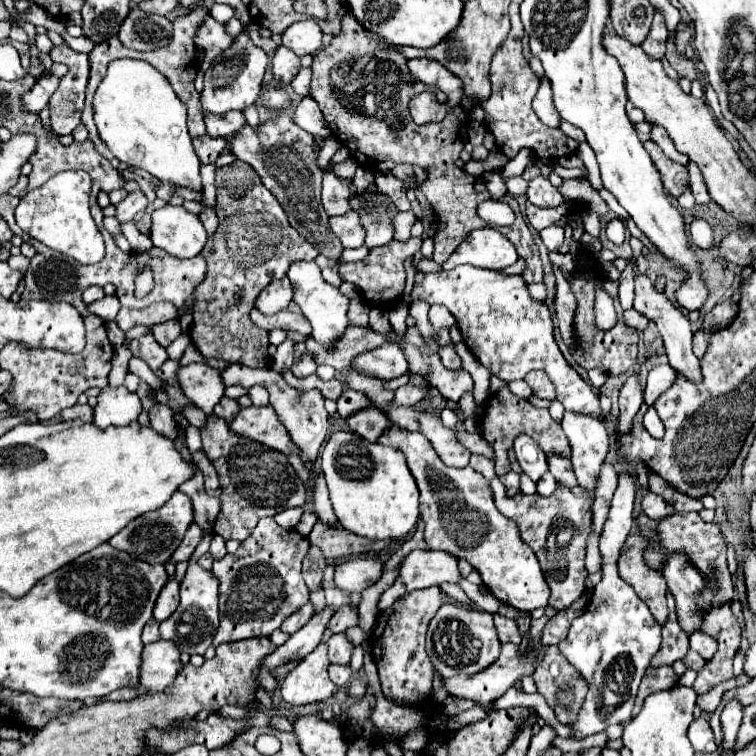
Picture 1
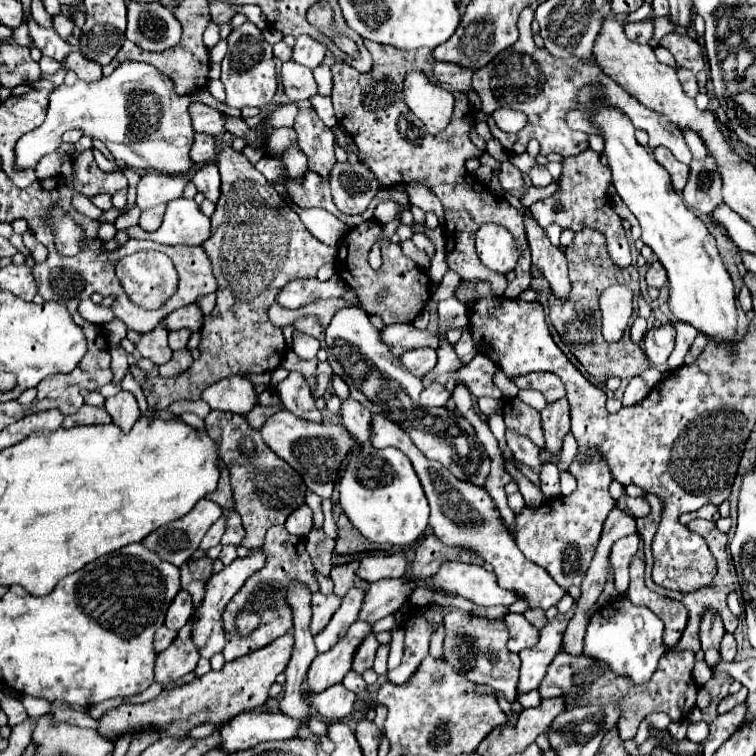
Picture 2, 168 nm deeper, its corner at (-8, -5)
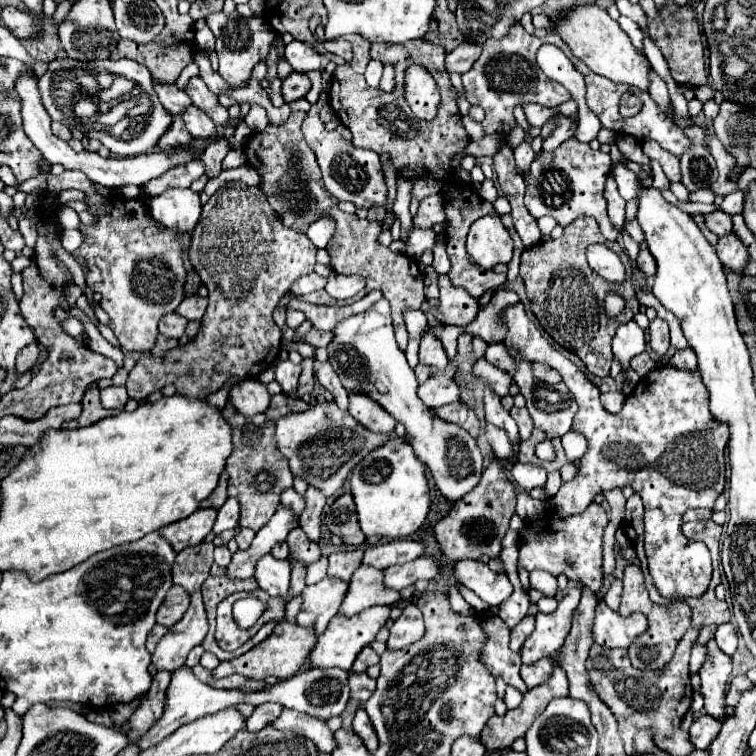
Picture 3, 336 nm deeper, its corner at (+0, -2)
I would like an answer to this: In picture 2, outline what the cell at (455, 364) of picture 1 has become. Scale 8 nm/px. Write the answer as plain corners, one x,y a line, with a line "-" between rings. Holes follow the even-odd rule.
468,327
462,331
462,337
454,345
454,349
456,349
456,353
458,353
458,357
460,357
462,363
470,363
474,359
474,355
478,353
478,349
476,349
476,345
472,341
472,335
470,335
470,329

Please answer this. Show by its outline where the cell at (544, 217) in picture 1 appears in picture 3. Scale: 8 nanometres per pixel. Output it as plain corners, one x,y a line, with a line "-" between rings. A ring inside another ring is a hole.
568,138
554,152
538,154
532,162
530,170
524,174
526,180
526,208
538,220
542,216
552,216
562,228
566,228
572,220
580,216
596,218
602,236
608,242
616,242
618,230
610,222
606,214
606,200
602,196
604,182
610,174
610,154
600,150
592,150
590,144
582,144
576,138

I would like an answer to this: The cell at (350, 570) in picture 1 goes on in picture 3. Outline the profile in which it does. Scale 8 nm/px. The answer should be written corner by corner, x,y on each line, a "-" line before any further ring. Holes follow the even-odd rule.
392,540
392,542
376,544
376,546
368,546
364,550
362,564
378,568
378,570
384,570
384,568
394,566
394,564
412,562
424,550
424,546
420,542
416,542
416,540

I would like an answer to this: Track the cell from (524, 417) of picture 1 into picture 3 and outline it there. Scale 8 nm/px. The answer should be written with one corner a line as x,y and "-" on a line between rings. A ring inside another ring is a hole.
514,406
514,408
510,410
510,416
516,420
516,424
518,424
518,428
520,428
520,438
522,438
522,440
528,440
530,434
532,434
532,430
534,430
534,424
532,424
532,418
530,418
528,410

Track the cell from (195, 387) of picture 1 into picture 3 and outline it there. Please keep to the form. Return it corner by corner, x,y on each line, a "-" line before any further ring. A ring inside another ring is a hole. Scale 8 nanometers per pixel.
242,380
230,388
228,400
234,404
234,408
244,416
260,414
270,404
270,394
264,384
258,380

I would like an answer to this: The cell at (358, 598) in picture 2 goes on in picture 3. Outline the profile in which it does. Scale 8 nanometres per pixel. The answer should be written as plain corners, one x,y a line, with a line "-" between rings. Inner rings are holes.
360,566
350,578
350,586
338,614
354,616
374,604
394,604
398,600
400,600
400,592
392,592
384,588
382,570

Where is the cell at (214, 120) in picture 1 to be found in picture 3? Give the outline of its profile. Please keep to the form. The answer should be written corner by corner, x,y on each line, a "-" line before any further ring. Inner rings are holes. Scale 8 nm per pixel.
154,82
154,88
156,88
158,98
162,100
164,108
168,112
172,112
172,114
182,114
186,108
192,106
190,96
186,96
186,92
178,90
174,84
170,86
170,84
158,84
158,82

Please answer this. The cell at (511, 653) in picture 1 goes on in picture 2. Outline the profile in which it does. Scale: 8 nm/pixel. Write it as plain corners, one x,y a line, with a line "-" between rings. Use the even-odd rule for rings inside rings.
568,617
548,621
540,629
540,641
530,649
520,651
520,659
522,659
520,683
518,683
520,693
528,693
532,689
538,689
542,677
546,675
548,665
552,663
552,659
560,651
562,635
564,635
564,629
566,629
568,621
570,621

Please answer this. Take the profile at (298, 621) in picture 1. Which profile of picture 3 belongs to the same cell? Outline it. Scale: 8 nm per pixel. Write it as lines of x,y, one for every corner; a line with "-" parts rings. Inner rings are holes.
322,578
318,584
306,586
302,590
302,608
298,614
298,624
312,628
314,636
322,636
328,622
336,616
348,584
336,578

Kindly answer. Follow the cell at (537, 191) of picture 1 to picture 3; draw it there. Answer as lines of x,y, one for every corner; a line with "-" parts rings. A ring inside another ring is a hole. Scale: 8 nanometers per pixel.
522,142
518,148
514,148
514,158
516,158
516,166
522,170
522,172
526,172
526,170
530,170
530,164
534,162
534,150
532,150
532,146
528,144
528,142

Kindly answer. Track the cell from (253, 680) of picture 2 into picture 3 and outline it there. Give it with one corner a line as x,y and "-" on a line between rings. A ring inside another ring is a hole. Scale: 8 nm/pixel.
280,622
262,644
258,644
254,650
248,650
246,654
238,656
230,662
220,662
220,666
216,670
212,670
212,676
216,680
232,676
232,674
242,674
252,680
264,680
266,676
276,676
278,680
290,678
300,670
302,662
306,660
306,656
314,648
314,644
316,644
316,636
312,634
310,628
302,628
292,622

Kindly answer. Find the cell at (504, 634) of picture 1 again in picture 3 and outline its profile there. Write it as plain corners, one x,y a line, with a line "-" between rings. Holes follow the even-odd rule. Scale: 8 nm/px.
528,614
528,616
524,616
524,618
510,630
510,650
518,652
520,646
522,646
522,642
532,634
532,630
534,630
534,616

